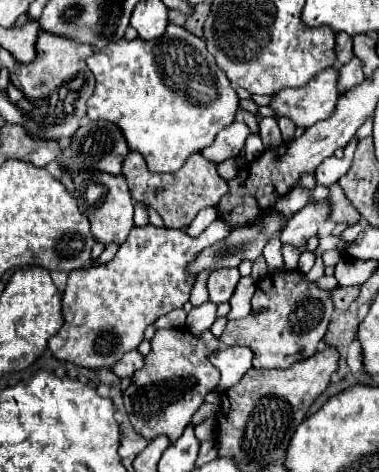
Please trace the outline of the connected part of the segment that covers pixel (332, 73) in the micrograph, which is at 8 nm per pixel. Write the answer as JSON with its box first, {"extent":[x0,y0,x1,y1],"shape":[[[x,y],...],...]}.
{"extent":[271,67,339,127],"shape":[[[333,67],[317,73],[305,87],[279,91],[271,103],[277,117],[289,117],[299,127],[311,127],[313,123],[333,115],[337,105],[339,73]]]}

